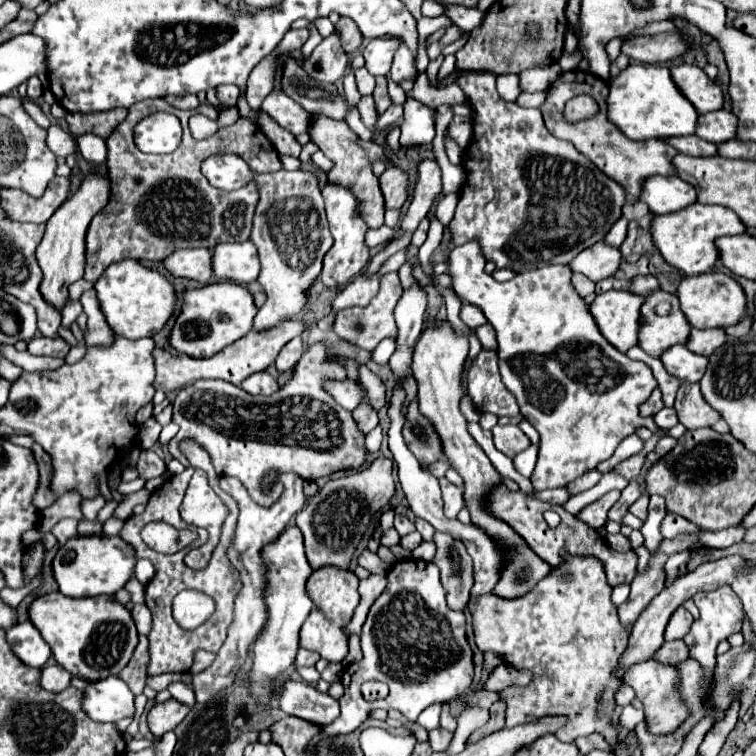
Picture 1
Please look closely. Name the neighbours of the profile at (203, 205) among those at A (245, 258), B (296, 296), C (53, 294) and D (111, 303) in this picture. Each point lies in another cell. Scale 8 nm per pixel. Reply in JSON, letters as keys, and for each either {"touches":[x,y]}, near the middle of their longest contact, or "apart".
{"A":{"touches":[229,241]},"B":{"touches":[234,190]},"C":{"touches":[92,219]},"D":{"touches":[117,262]}}

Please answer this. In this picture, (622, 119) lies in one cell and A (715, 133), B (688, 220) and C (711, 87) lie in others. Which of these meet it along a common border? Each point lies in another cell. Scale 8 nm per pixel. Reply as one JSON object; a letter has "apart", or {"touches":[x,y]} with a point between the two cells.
{"A":{"touches":[695,124]},"B":"apart","C":{"touches":[681,92]}}

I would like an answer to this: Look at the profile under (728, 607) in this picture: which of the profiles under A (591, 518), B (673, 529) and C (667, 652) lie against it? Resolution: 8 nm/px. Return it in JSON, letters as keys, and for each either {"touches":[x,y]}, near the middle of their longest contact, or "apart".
{"A":"apart","B":"apart","C":{"touches":[687,648]}}

